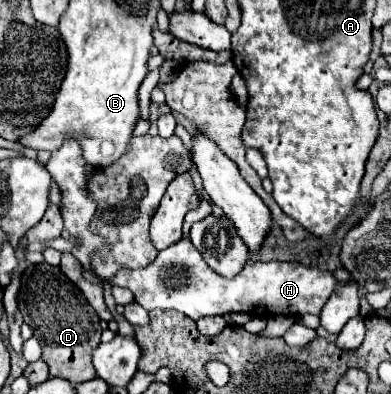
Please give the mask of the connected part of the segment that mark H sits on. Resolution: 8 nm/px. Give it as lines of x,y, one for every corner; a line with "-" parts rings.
182,239
168,249
160,251
158,257
146,269
120,269
112,279
112,285
126,287
134,293
134,299
146,309
176,309
198,321
206,315
224,315
232,311
250,313
256,307
256,315
288,315
298,317
304,313
320,315
326,299
336,287
336,279
328,271
306,267
296,261
272,261
260,263
250,261
236,277
226,279
214,273
190,239

